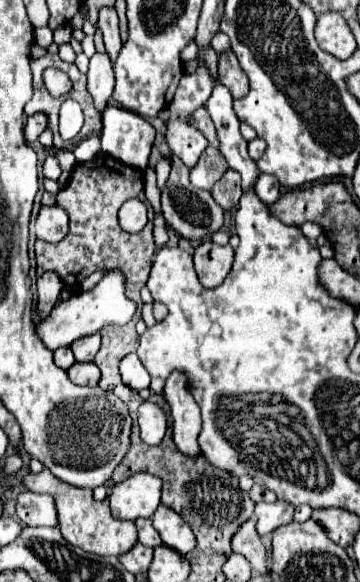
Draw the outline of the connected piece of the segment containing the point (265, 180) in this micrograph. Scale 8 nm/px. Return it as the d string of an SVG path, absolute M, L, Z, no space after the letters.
M262 173L262 175L258 177L258 181L256 181L256 185L254 185L254 191L256 191L256 195L258 195L266 205L272 205L272 203L278 201L278 197L280 197L280 185L278 185L276 177L266 175L266 173Z

